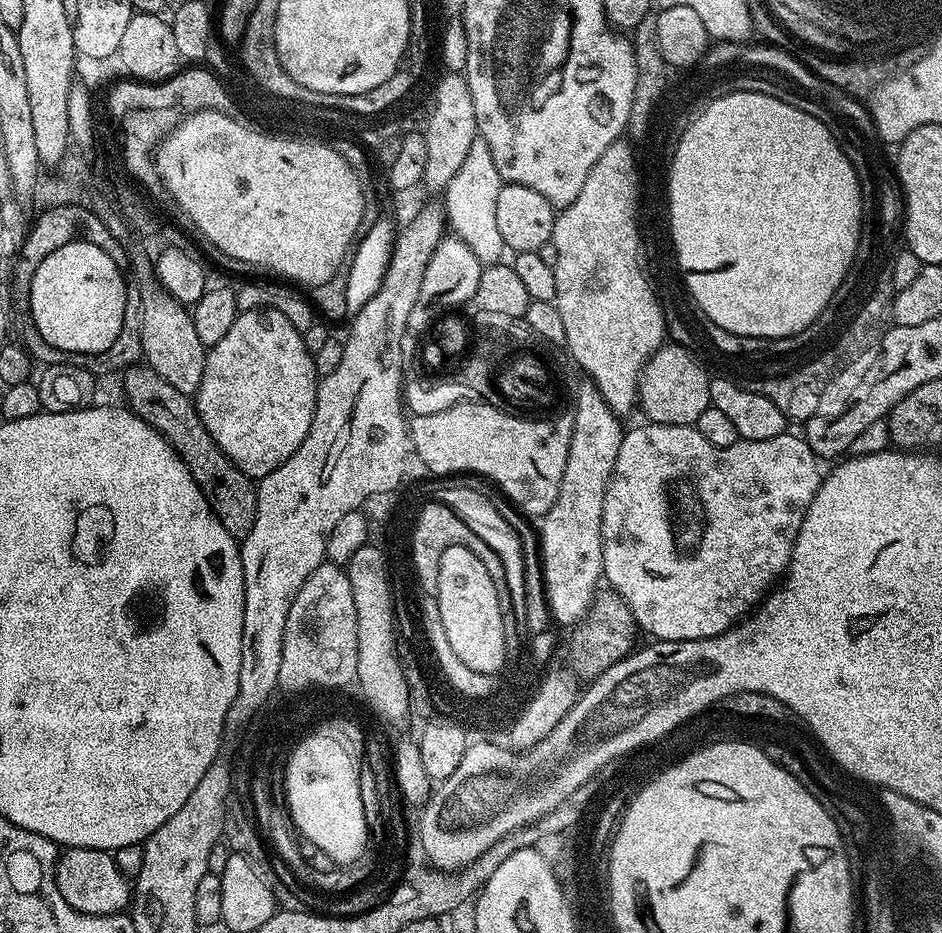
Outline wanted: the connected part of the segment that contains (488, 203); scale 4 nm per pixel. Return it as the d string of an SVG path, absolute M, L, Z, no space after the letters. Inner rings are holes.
M479 138L470 146L466 154L466 162L462 162L462 170L454 174L448 187L442 193L442 207L446 224L454 231L455 239L466 242L470 250L480 260L481 265L499 264L505 259L506 249L502 242L502 234L498 234L498 221L495 220L498 203L498 190L502 186L498 166L494 166L494 154L490 154L490 146Z

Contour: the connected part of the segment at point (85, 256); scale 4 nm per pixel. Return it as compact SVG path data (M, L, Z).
M85 240L70 242L54 250L54 254L42 258L42 266L38 266L34 272L30 290L26 294L37 334L60 352L81 352L84 356L92 356L95 352L114 347L124 328L124 315L128 312L128 288L124 285L124 275L106 250Z

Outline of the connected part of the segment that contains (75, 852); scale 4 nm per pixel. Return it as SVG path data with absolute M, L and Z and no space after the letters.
M64 848L56 861L56 881L62 898L82 914L115 916L129 907L133 885L124 871L116 865L112 852L100 848Z

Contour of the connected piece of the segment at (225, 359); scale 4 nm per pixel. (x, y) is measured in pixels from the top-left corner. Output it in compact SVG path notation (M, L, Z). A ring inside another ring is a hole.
M259 308L239 313L234 326L230 326L230 330L213 348L207 349L205 369L202 372L201 384L194 395L194 403L202 418L202 426L206 426L206 430L210 430L210 438L214 438L214 442L218 442L218 450L222 450L222 454L226 454L226 458L230 458L230 462L234 462L234 466L238 466L238 470L242 470L250 477L259 478L278 470L278 466L282 466L286 462L286 458L290 458L294 454L294 450L298 450L298 446L302 446L302 442L310 430L310 422L314 418L317 387L316 362L313 353L306 350L302 333L281 314L280 309Z

